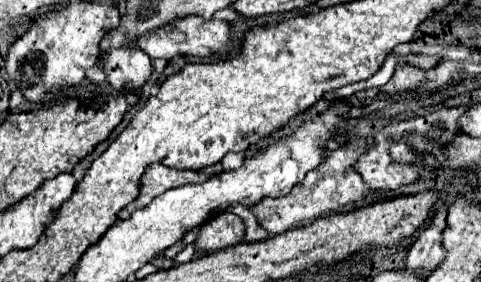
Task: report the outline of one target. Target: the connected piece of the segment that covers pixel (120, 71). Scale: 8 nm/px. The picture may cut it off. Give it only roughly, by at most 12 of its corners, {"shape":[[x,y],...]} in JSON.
{"shape":[[140,48],[108,56],[108,82],[120,92],[138,92],[152,76]]}

